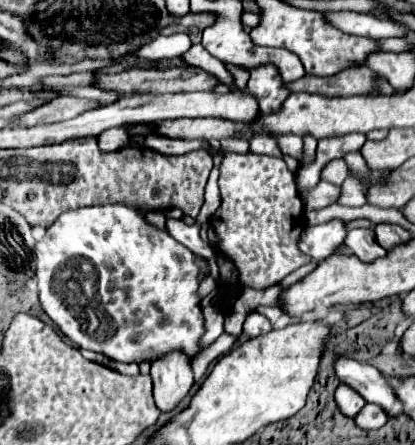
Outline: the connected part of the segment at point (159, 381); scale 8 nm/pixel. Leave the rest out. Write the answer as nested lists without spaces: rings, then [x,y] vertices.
[[[171,351],[151,363],[153,395],[161,411],[171,411],[193,387],[191,357],[183,351]]]

